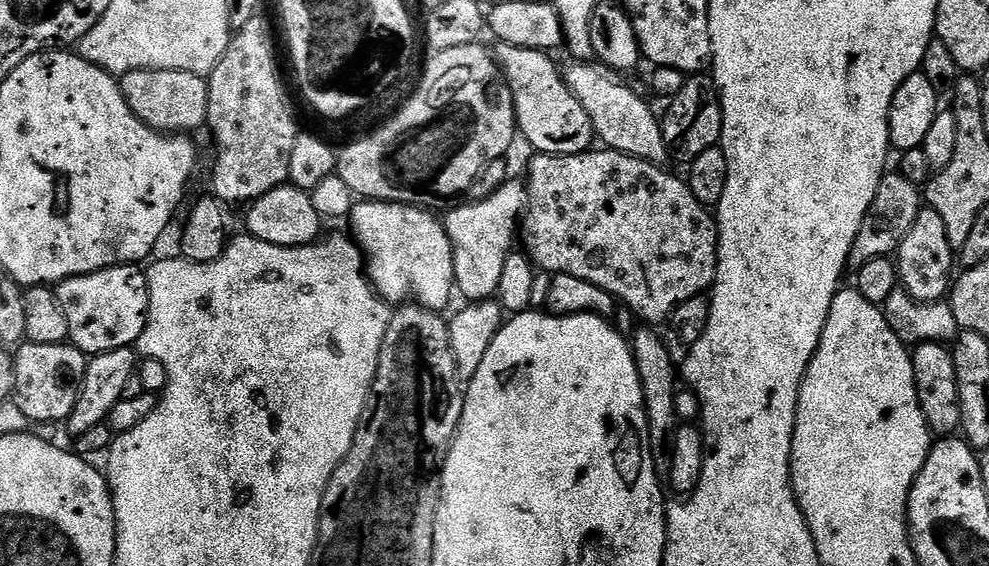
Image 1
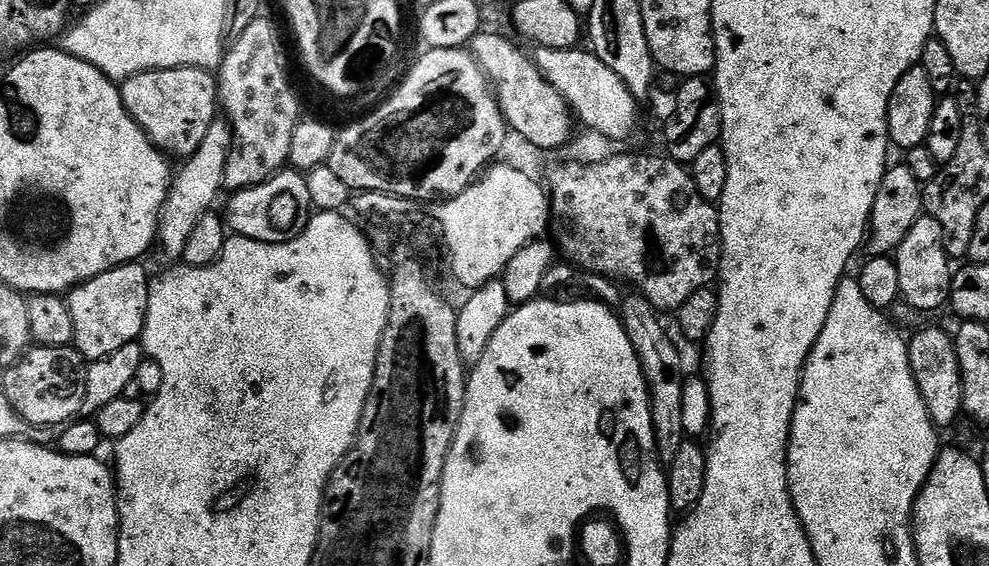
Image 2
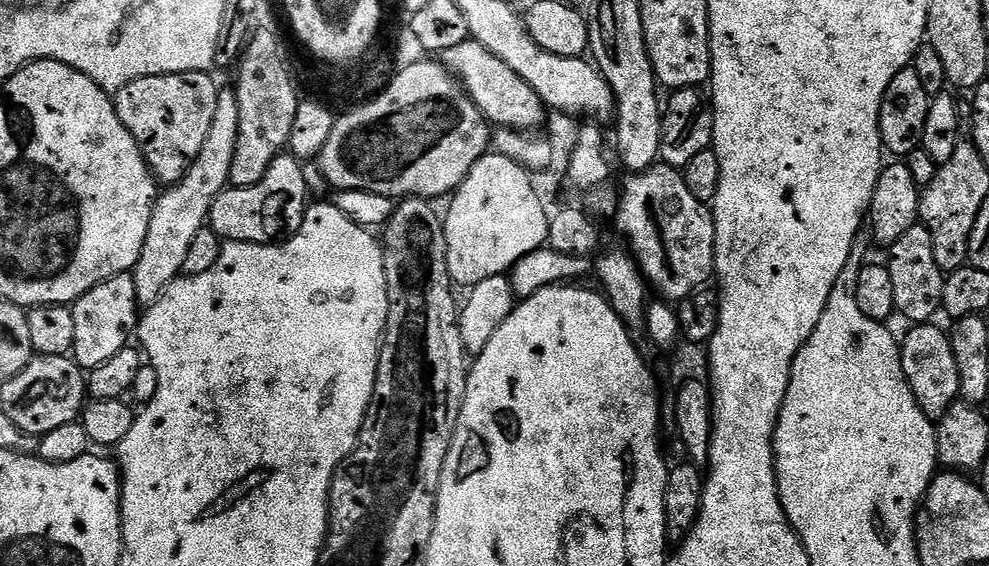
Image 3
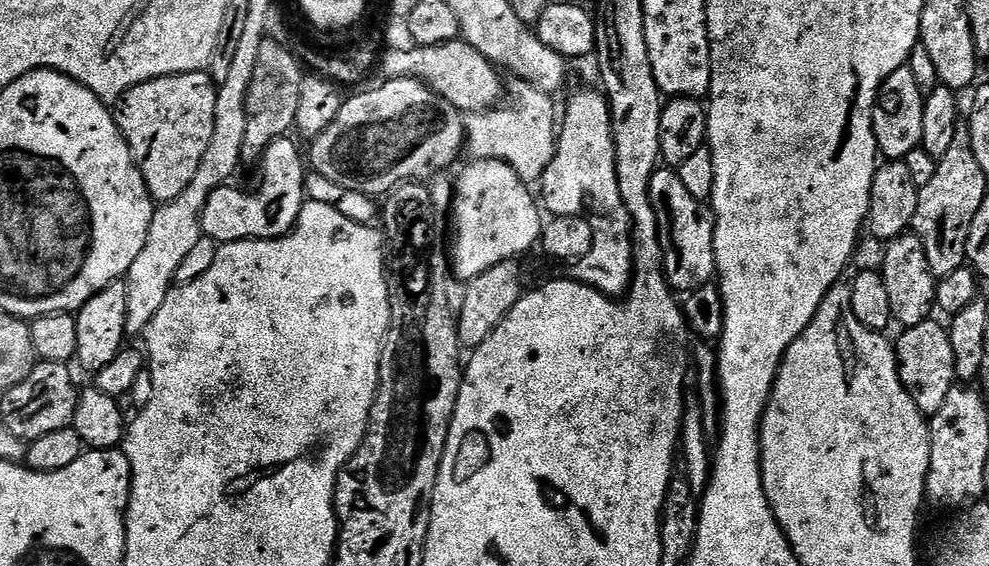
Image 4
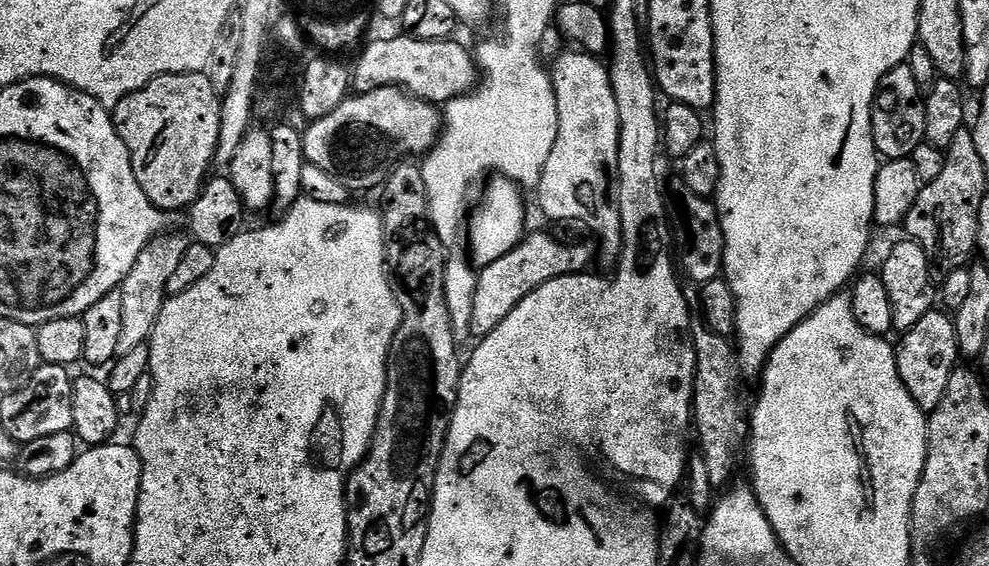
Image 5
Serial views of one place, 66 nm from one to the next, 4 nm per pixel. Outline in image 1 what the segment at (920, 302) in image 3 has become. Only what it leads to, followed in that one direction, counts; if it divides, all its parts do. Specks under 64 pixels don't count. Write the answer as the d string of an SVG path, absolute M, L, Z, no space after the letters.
M921 207L918 218L914 218L914 226L910 226L910 234L902 238L900 251L895 253L894 259L899 287L913 300L922 304L938 304L949 295L954 280L954 249L950 246L950 238L946 238L946 222L942 222L938 210Z

